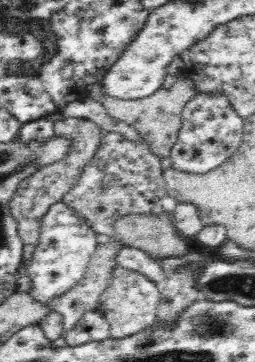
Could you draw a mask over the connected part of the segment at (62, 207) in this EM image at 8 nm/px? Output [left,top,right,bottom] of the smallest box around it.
[27,201,100,307]

